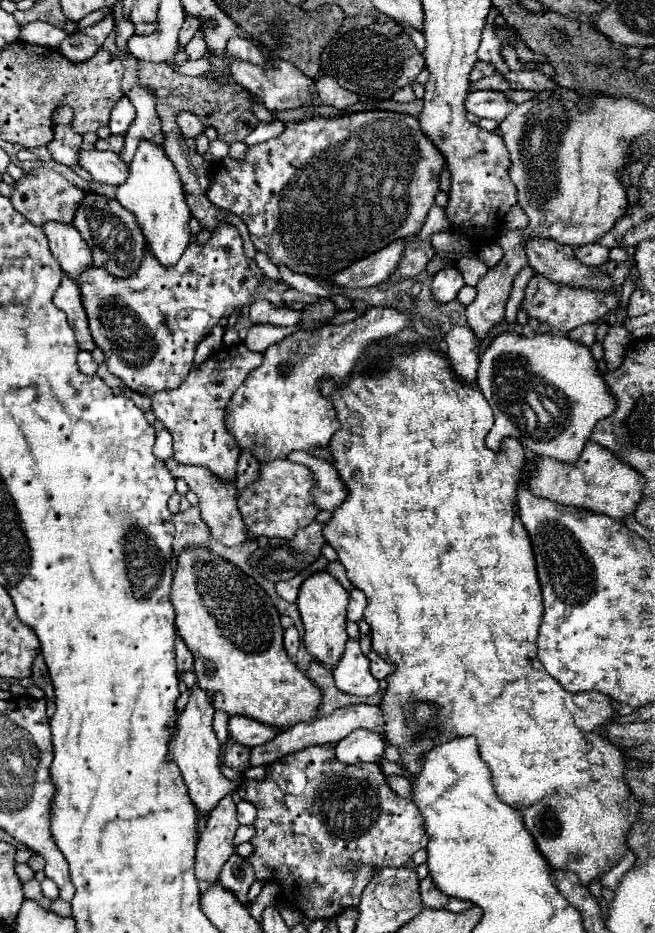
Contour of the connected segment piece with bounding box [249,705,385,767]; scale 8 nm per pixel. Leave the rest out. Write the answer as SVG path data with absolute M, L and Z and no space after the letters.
M349 705L349 707L341 707L337 709L335 713L331 713L329 717L317 717L309 723L295 723L293 727L289 727L287 731L279 733L273 741L267 741L265 745L259 745L259 747L253 747L251 753L249 753L249 767L267 767L271 765L273 761L293 753L293 751L299 751L299 749L305 749L305 747L311 747L311 745L321 745L321 743L337 743L341 741L343 737L347 737L353 729L373 729L377 733L383 733L383 721L381 721L381 711L379 707L373 707L373 705Z

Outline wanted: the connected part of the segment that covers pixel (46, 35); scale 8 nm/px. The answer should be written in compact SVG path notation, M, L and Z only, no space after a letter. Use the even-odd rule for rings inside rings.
M41 21L21 27L21 41L41 47L57 48L59 43L65 39L65 35L67 33L64 30L49 23L41 23Z

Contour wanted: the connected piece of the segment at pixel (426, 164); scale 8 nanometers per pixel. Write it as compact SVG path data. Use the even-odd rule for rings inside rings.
M361 111L361 113L353 113L353 115L345 115L345 117L333 117L333 119L311 117L311 119L297 121L297 123L285 123L285 131L279 137L251 145L243 159L233 159L227 155L219 163L215 163L213 175L211 175L211 185L205 191L205 195L215 207L231 211L239 219L243 219L243 223L249 229L249 235L251 235L255 249L267 253L267 257L271 259L273 265L277 265L277 267L285 265L295 273L303 273L303 275L309 275L315 279L327 279L327 277L333 277L337 271L345 269L347 265L387 247L389 243L393 243L397 239L417 235L425 223L427 211L431 209L431 205L435 201L435 195L439 193L439 173L443 167L445 167L445 161L443 161L441 153L421 133L419 121L415 117L403 115L403 113L393 113L393 111Z

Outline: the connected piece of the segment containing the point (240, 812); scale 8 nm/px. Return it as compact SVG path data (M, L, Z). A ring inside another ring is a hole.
M243 799L237 801L237 821L241 825L253 825L255 813L257 813L257 809L249 801L243 801Z

